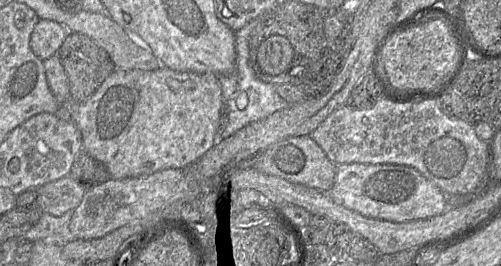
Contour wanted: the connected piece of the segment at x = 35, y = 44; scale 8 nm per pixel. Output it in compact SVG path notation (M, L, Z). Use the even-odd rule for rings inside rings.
M39 19L30 36L30 47L42 61L57 54L67 35L71 33L60 23Z

